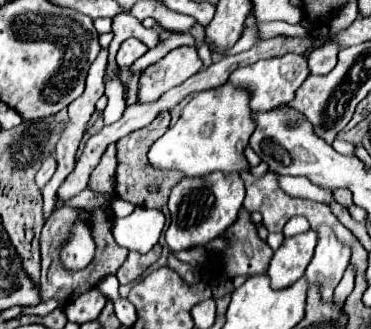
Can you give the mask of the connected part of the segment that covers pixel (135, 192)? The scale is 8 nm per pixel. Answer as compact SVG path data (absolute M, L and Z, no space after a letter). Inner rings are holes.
M162 111L160 115L140 131L134 131L132 135L127 135L116 141L116 147L118 147L118 153L116 153L116 159L118 159L118 167L116 167L116 197L118 199L124 199L132 205L142 205L142 207L152 207L152 209L162 209L168 205L168 199L170 199L170 189L184 177L180 171L154 171L150 165L148 165L148 159L146 159L146 153L150 149L150 145L162 137L166 133L166 129L169 128L171 116L169 111ZM156 185L156 191L150 191L150 187Z

